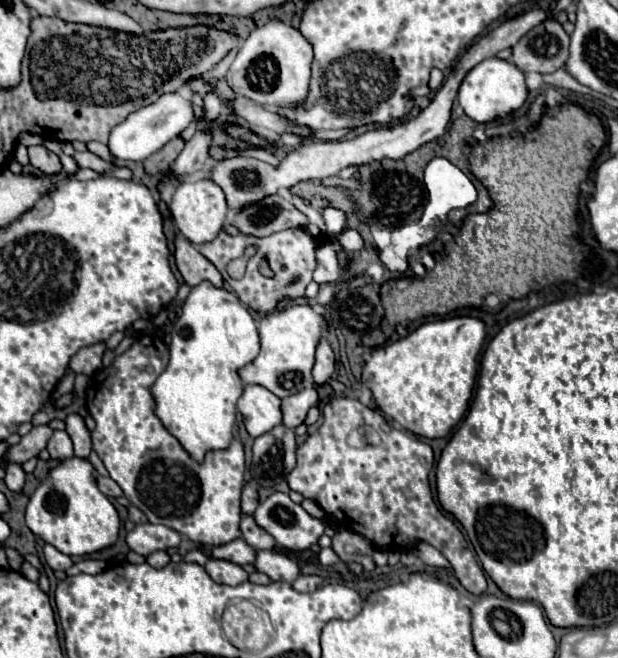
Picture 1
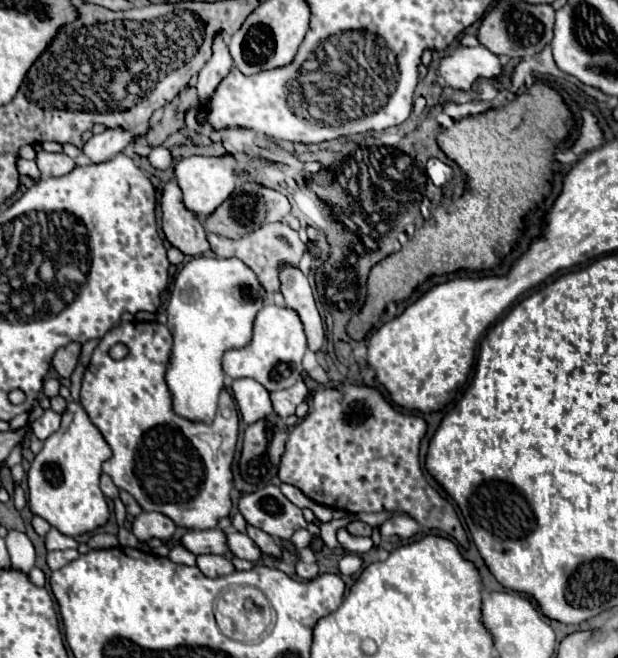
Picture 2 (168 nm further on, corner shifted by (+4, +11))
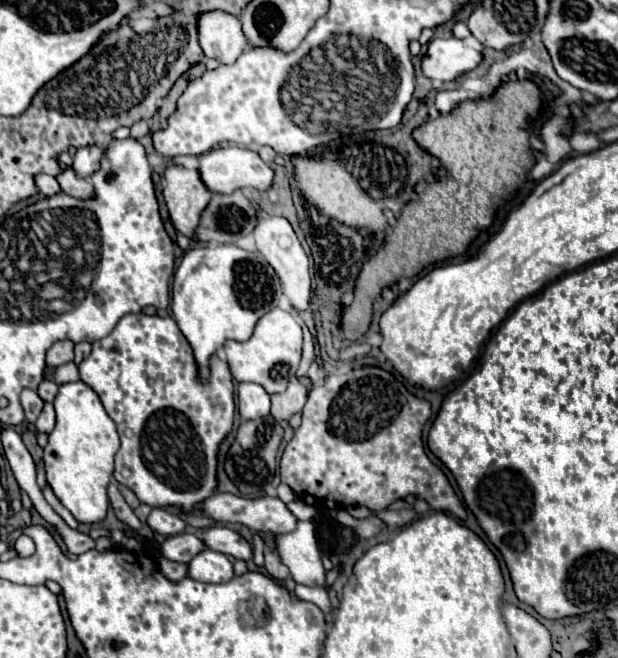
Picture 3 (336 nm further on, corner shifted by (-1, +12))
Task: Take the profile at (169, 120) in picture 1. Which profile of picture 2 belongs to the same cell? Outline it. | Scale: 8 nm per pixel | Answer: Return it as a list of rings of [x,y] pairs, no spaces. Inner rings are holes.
[[[112,127],[106,129],[100,135],[94,135],[86,145],[84,145],[84,155],[88,155],[94,163],[100,161],[108,161],[110,157],[118,155],[120,151],[124,151],[128,145],[136,143],[142,135],[134,133],[130,129],[122,129],[122,127]]]

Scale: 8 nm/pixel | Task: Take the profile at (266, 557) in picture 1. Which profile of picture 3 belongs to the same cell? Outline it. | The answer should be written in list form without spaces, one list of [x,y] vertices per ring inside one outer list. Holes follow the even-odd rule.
[[[227,526],[205,528],[203,534],[201,534],[201,540],[209,550],[231,554],[237,560],[249,560],[253,556],[251,544],[241,534],[237,534],[235,530],[227,528]]]

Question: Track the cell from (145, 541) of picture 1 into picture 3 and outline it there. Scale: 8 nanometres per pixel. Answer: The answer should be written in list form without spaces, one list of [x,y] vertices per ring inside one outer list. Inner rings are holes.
[[[153,508],[149,518],[147,518],[147,524],[151,526],[151,530],[159,532],[161,536],[175,536],[175,534],[181,534],[185,530],[185,522],[175,516],[175,514],[169,514],[161,508]]]

